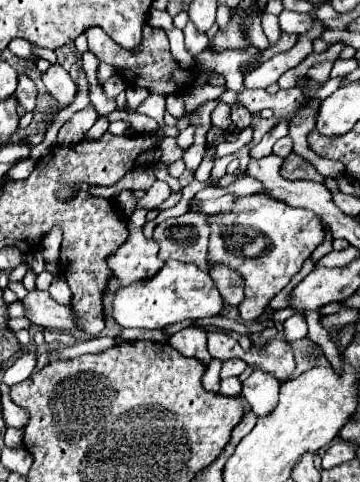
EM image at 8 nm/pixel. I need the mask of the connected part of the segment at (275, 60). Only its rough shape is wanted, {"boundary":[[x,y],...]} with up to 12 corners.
{"boundary":[[322,22],[244,78],[246,88],[268,88],[312,52]]}

